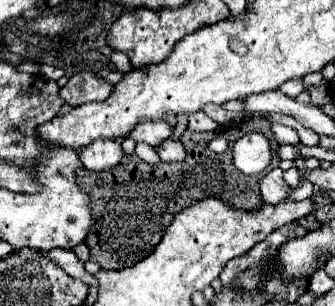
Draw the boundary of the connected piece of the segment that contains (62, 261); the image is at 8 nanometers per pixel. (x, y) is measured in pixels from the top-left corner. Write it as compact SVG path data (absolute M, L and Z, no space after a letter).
M54 248L52 252L46 252L46 256L52 256L52 260L56 260L60 264L60 268L64 268L64 272L68 272L72 278L82 280L84 284L88 284L92 288L98 288L96 278L84 270L84 264L80 262L80 258L72 250Z

